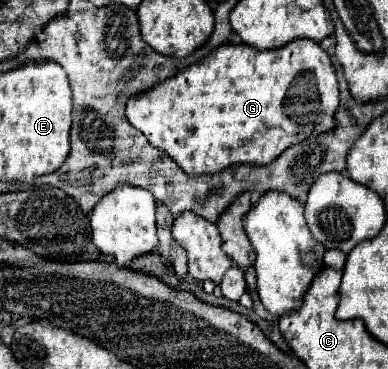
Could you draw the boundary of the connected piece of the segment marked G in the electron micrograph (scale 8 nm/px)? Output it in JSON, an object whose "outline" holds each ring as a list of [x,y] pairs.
{"outline":[[[293,40],[291,44],[283,46],[283,48],[277,48],[277,50],[267,50],[267,52],[261,52],[261,50],[255,50],[253,46],[247,46],[247,44],[225,44],[225,46],[219,46],[213,54],[209,54],[203,62],[199,64],[193,64],[189,68],[185,68],[183,72],[179,72],[179,76],[173,76],[157,86],[153,86],[151,90],[139,94],[139,96],[133,96],[129,102],[127,102],[127,118],[129,122],[141,130],[147,140],[151,142],[151,146],[167,152],[179,166],[185,174],[193,174],[193,176],[199,176],[199,174],[217,174],[233,164],[257,164],[257,166],[265,166],[269,164],[271,160],[277,160],[277,156],[281,156],[283,150],[287,150],[289,146],[297,144],[297,142],[303,142],[307,140],[309,136],[317,136],[317,134],[323,134],[323,132],[331,132],[335,130],[335,112],[337,112],[337,106],[339,106],[339,86],[337,86],[337,76],[335,76],[335,68],[331,66],[331,58],[329,54],[315,42],[311,40]]]}

